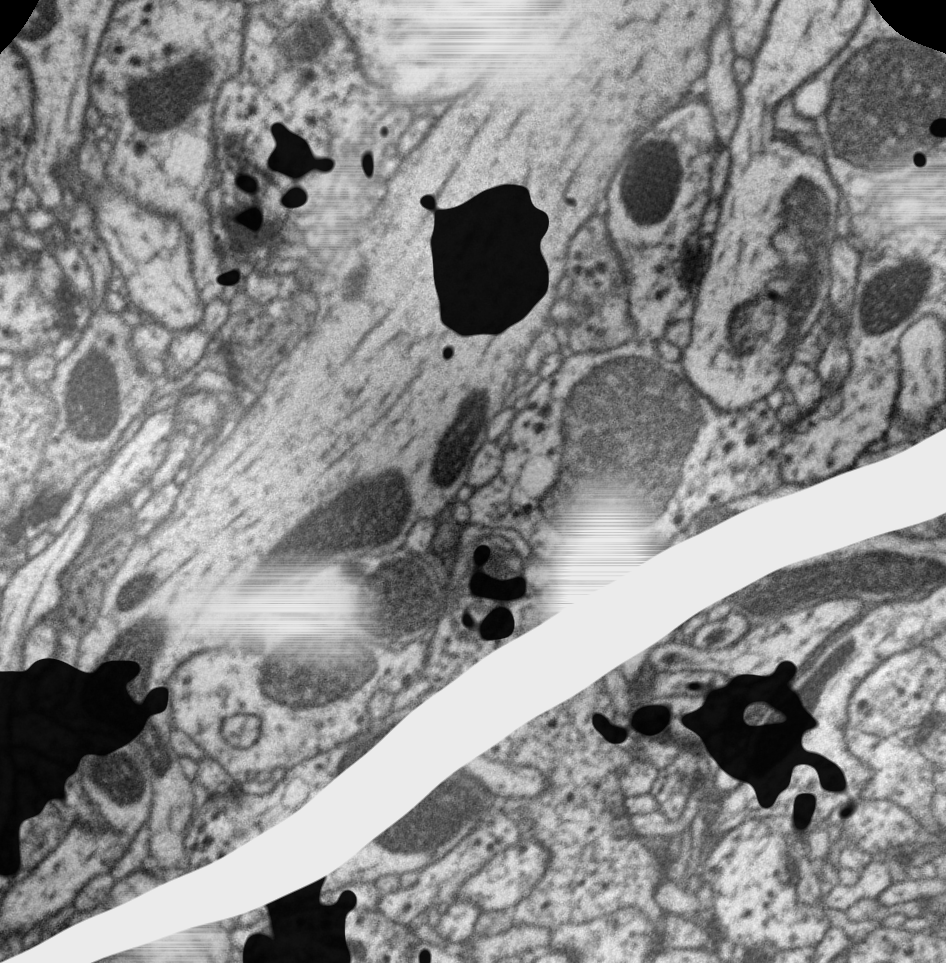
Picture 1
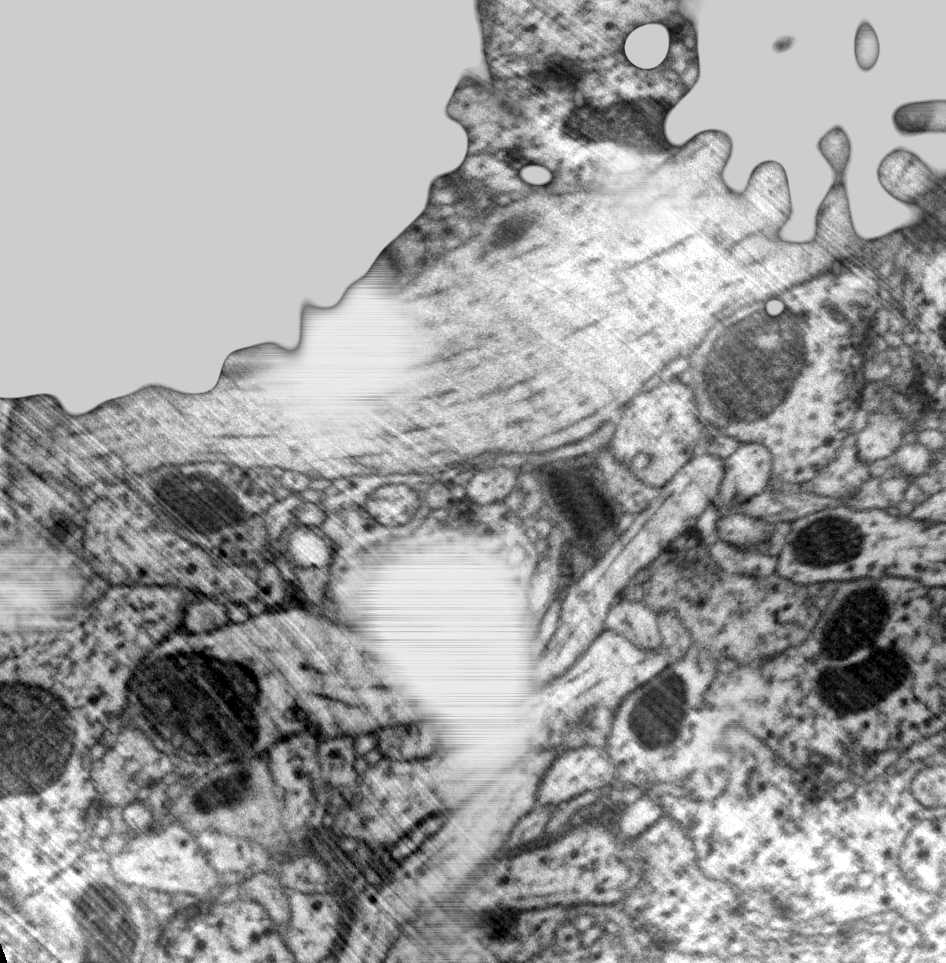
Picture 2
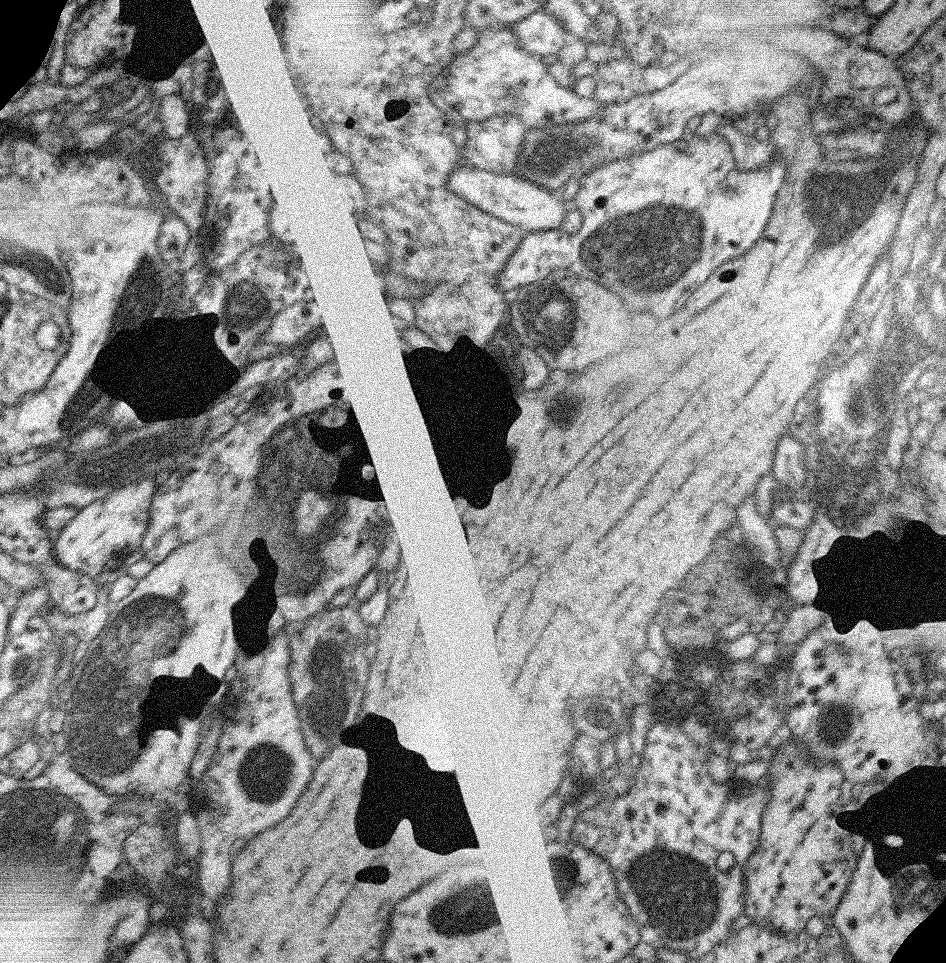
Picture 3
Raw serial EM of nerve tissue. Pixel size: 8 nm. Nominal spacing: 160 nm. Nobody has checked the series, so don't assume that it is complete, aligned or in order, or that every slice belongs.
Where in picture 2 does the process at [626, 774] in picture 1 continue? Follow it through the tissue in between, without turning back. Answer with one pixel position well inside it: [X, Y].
[627, 614]

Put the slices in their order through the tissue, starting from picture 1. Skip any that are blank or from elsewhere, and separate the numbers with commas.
1, 3, 2

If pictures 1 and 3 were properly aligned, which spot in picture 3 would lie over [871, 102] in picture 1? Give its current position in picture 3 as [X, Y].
[35, 854]

